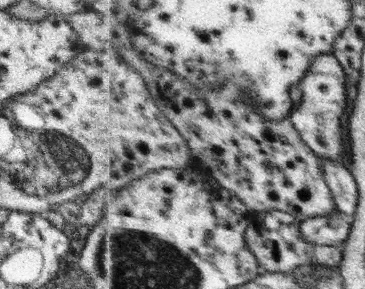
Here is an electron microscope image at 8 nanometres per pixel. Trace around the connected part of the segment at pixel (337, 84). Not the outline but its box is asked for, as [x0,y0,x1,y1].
[291,52,349,162]

